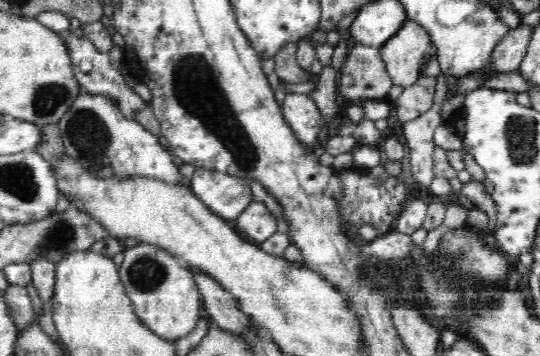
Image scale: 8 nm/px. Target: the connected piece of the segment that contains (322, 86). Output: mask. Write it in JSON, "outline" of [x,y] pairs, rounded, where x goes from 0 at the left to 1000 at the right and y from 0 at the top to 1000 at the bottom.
{"outline":[[[611,183],[598,188],[585,244],[572,258],[572,272],[591,303],[598,346],[613,346],[620,323],[633,323],[624,298],[624,244],[628,213]]]}

